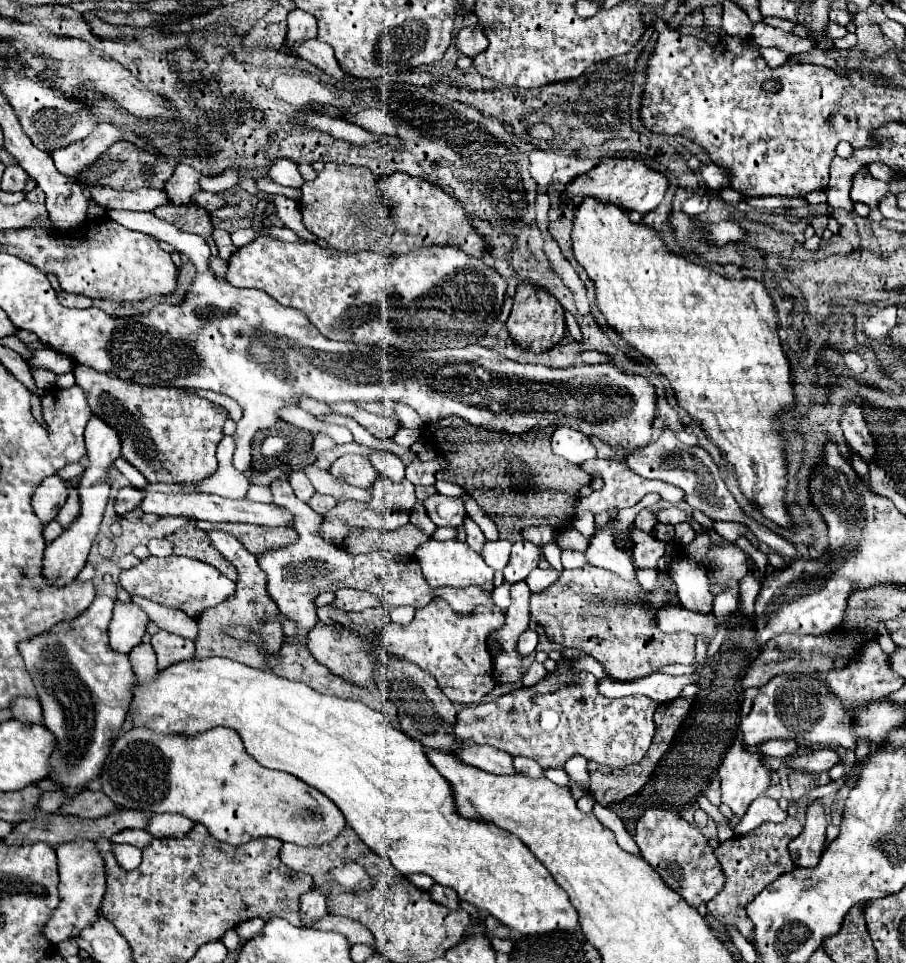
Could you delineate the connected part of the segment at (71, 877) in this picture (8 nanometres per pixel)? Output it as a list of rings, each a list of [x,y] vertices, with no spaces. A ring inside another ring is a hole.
[[[76,840],[68,844],[60,844],[56,848],[58,856],[58,872],[60,872],[60,904],[54,910],[50,922],[44,926],[44,936],[52,942],[64,942],[68,938],[76,938],[78,932],[86,926],[90,926],[100,910],[100,900],[106,892],[106,880],[104,880],[104,862],[90,840]]]

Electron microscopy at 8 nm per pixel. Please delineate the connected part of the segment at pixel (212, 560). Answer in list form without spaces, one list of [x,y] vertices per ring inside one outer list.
[[[186,524],[180,530],[176,530],[174,534],[170,534],[170,542],[174,544],[174,554],[206,562],[236,582],[236,578],[238,578],[236,568],[210,544],[210,538],[204,530],[196,528],[192,524]]]

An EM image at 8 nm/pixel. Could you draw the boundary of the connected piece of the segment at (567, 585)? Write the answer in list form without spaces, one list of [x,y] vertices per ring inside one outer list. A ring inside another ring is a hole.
[[[582,566],[564,570],[560,578],[546,590],[530,596],[530,616],[544,626],[546,634],[564,648],[584,650],[596,658],[606,672],[620,682],[630,682],[652,672],[664,664],[692,664],[694,642],[692,634],[662,632],[650,620],[650,608],[640,602],[641,588],[637,581],[626,581],[603,569],[603,586],[600,568]]]

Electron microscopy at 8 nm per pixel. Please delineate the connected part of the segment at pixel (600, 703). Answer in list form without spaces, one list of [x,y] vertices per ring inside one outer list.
[[[558,660],[556,672],[548,672],[542,684],[516,688],[492,702],[460,710],[454,734],[464,742],[490,744],[512,756],[528,756],[542,768],[564,768],[566,760],[576,754],[602,766],[624,768],[644,758],[654,738],[656,708],[658,704],[648,696],[606,698],[598,692],[598,680],[590,672],[574,674],[568,660]]]

